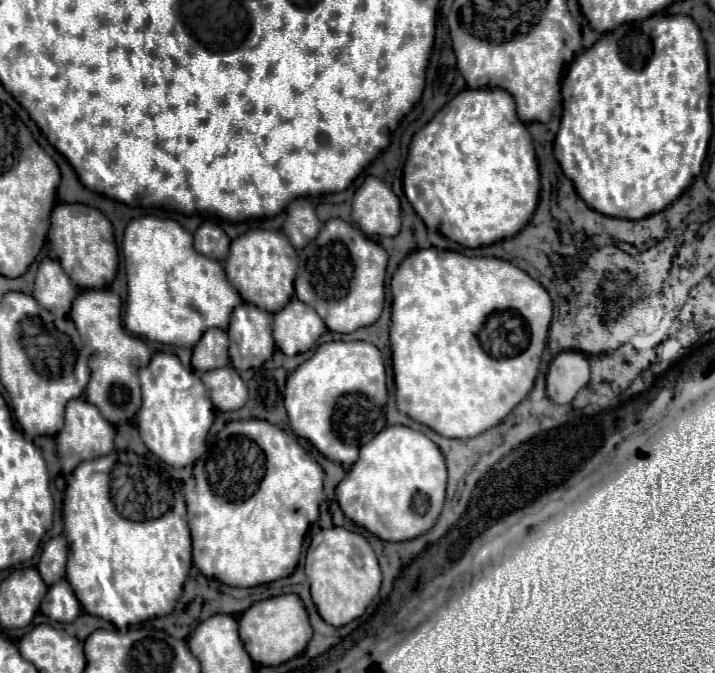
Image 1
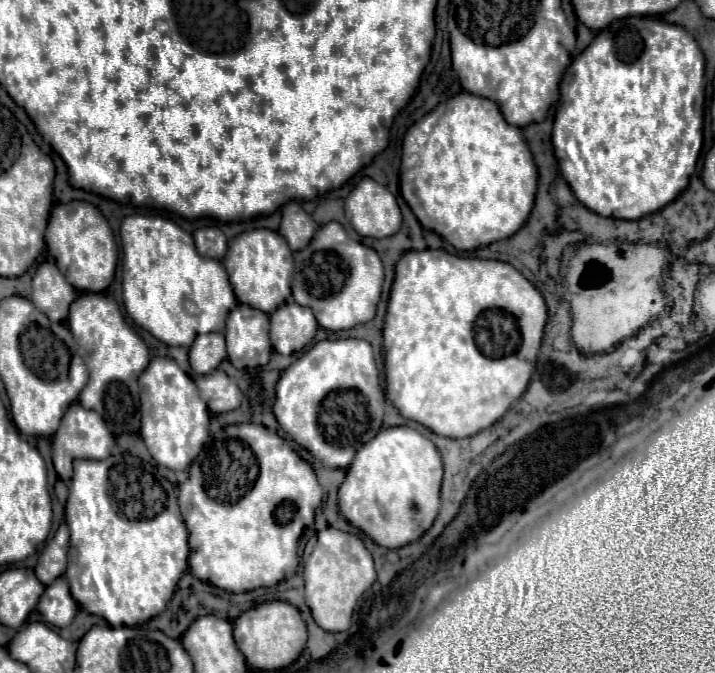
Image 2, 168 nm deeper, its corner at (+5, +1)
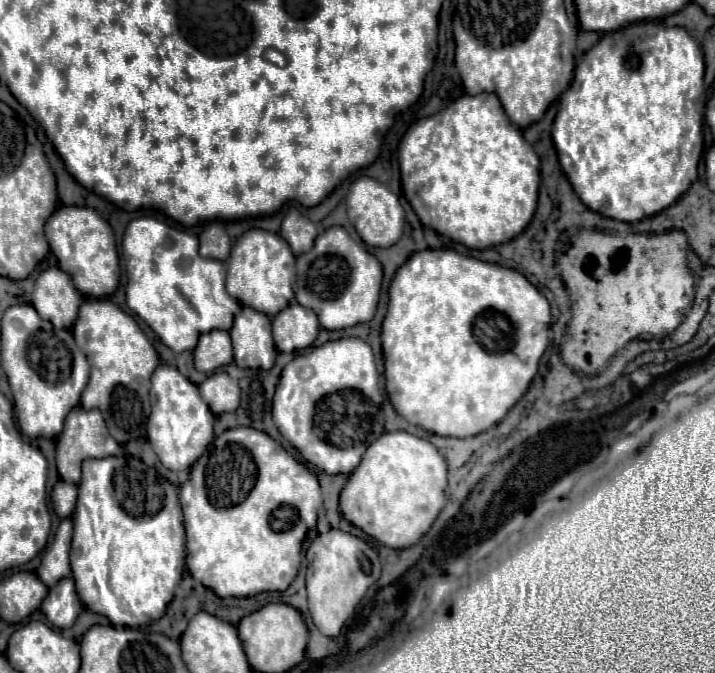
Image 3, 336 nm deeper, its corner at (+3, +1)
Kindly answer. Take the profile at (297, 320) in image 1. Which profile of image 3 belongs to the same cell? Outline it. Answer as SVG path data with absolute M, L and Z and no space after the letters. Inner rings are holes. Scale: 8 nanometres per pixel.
M290 303L286 311L280 311L272 319L272 337L282 353L294 353L310 347L318 337L318 331L318 317L300 303Z

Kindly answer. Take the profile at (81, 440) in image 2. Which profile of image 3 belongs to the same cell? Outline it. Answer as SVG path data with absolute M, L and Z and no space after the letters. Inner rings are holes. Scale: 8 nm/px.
M76 407L74 411L70 411L70 415L66 417L66 423L64 423L64 431L56 441L58 473L60 473L62 481L72 481L72 483L80 481L80 465L84 459L110 457L110 455L122 455L122 453L124 453L122 445L110 437L110 433L106 431L106 423L102 419L102 413L98 409L86 411L82 407Z

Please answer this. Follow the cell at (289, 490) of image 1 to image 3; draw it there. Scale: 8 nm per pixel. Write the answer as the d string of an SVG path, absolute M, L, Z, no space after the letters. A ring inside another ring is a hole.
M252 427L228 429L214 441L208 461L202 463L200 457L192 467L190 483L180 487L184 527L188 529L186 567L218 597L286 591L298 575L302 541L309 527L316 527L317 507L322 504L318 479L280 443ZM248 451L258 467L258 477L256 469L250 469Z

